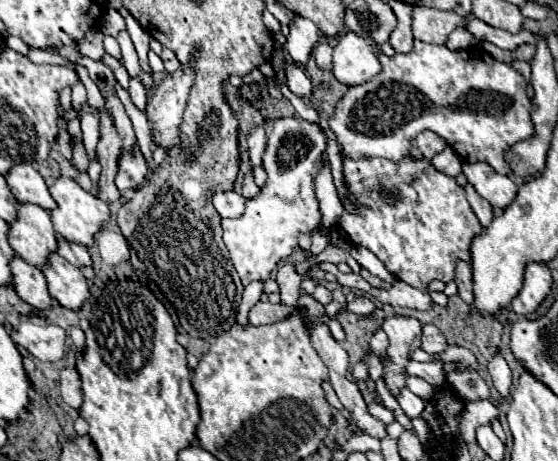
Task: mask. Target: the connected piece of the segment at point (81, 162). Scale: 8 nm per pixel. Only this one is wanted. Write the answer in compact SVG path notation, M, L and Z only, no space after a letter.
M74 139L74 143L76 143L76 147L74 147L74 167L78 171L86 171L88 165L90 165L90 157L86 155L86 151L84 151L84 147L78 139Z

